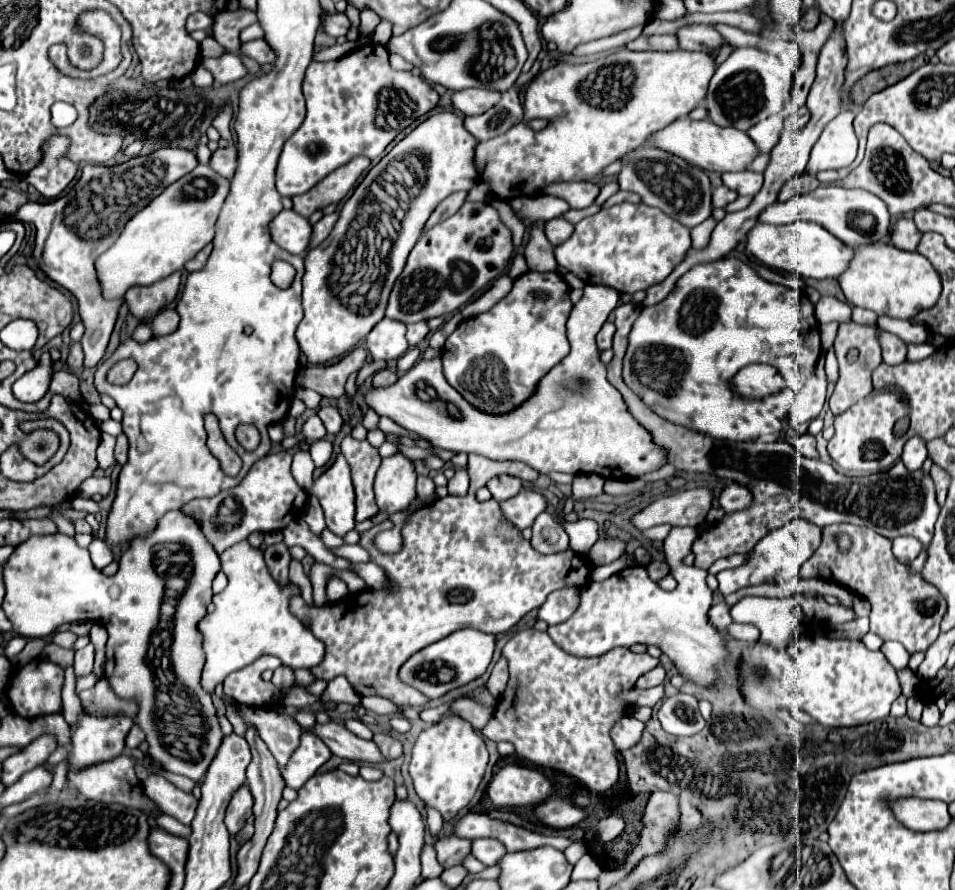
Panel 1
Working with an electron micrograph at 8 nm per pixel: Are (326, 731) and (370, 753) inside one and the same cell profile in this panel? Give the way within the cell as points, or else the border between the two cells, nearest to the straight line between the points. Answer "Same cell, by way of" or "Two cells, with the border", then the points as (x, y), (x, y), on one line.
Same cell, by way of (348, 744)

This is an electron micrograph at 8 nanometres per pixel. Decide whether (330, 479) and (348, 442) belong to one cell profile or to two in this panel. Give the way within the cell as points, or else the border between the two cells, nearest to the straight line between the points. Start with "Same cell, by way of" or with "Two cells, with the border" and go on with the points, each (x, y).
Two cells, with the border (341, 453), (343, 453), (343, 456), (347, 459), (347, 462), (349, 463), (351, 469), (354, 491), (356, 494), (356, 508)

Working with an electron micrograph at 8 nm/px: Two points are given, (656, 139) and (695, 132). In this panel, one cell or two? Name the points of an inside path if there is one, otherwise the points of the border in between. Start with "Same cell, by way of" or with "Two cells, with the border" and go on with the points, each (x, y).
Same cell, by way of (675, 139)

